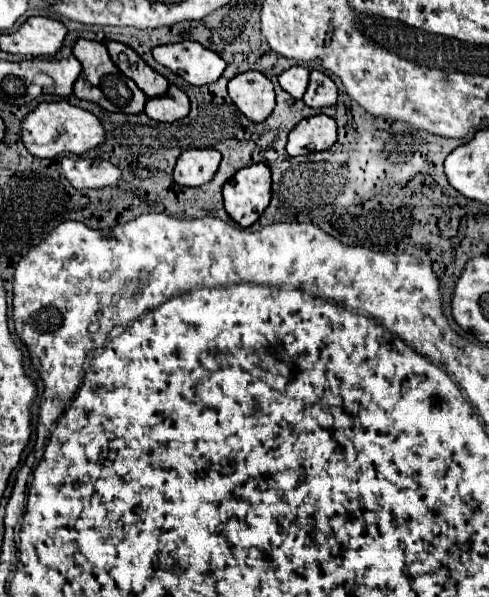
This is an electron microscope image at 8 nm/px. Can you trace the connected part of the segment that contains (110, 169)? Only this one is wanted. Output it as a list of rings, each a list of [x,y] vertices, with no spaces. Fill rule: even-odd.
[[[63,157],[61,173],[75,189],[115,187],[121,181],[121,171],[113,163],[101,159]]]

